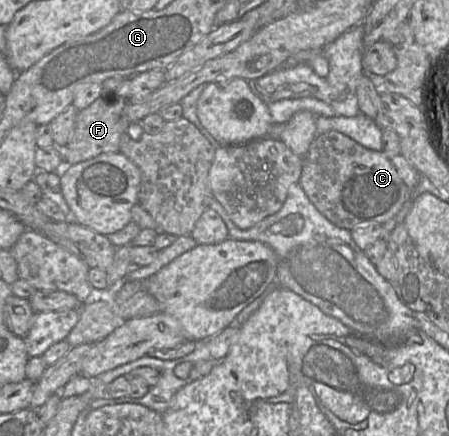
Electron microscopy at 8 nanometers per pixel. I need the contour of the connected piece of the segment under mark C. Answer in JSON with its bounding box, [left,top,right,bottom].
[299,131,419,230]

